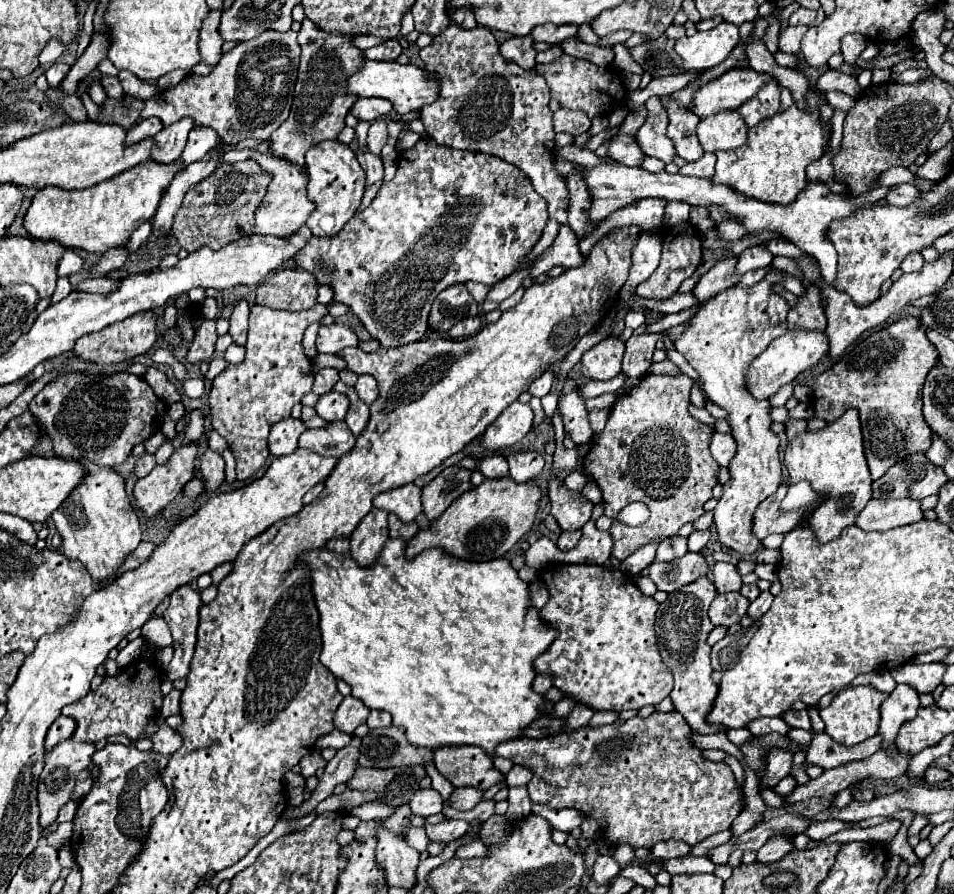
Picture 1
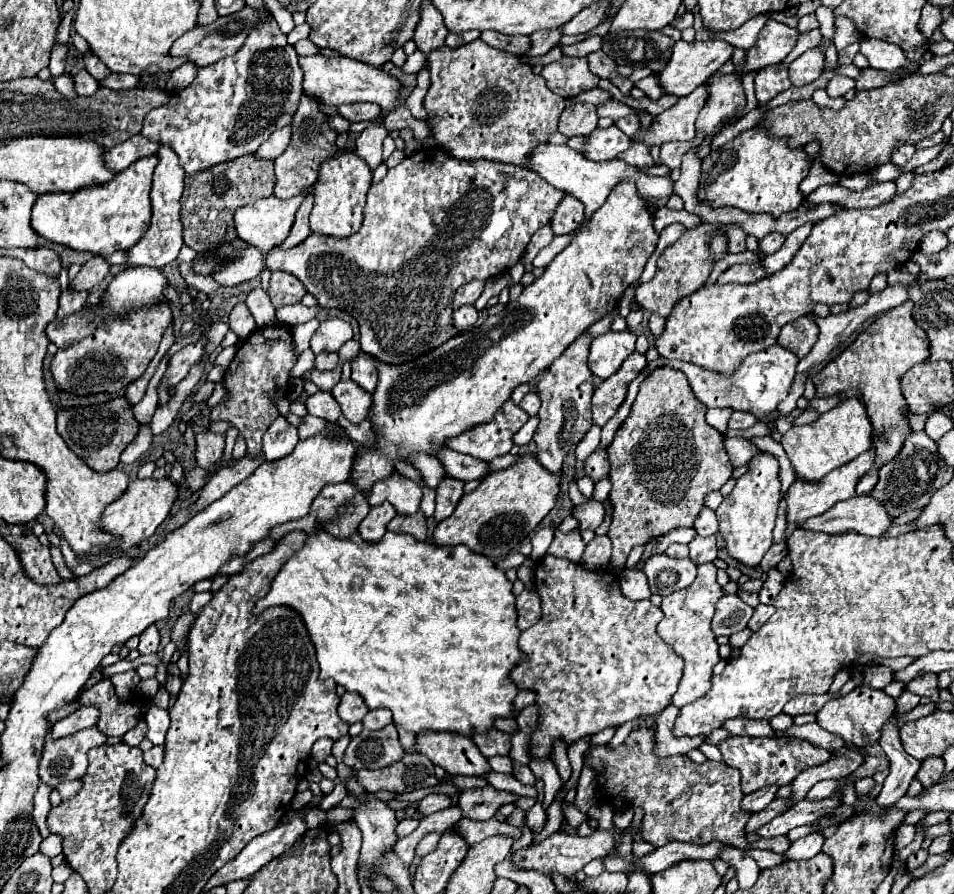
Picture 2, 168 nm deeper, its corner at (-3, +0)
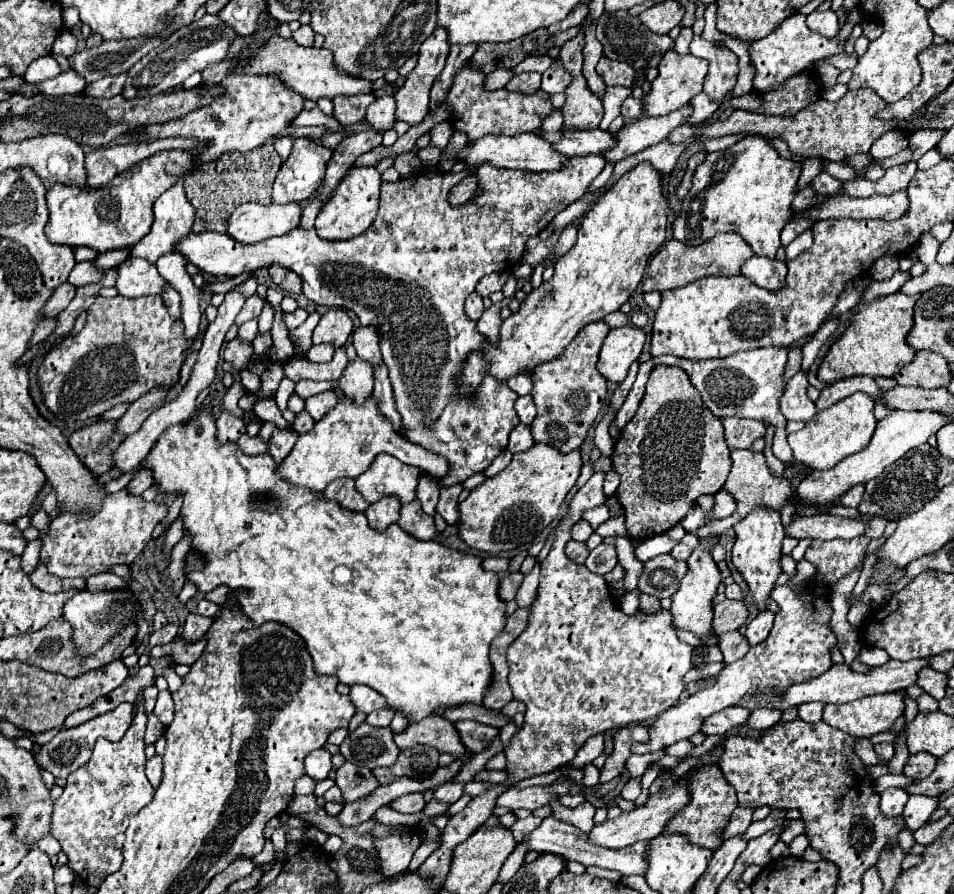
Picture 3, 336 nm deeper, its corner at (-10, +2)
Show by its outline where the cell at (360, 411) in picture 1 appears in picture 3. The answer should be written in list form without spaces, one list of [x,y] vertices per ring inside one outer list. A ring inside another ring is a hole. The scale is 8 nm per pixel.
[[[353,359],[347,363],[343,375],[339,377],[339,387],[345,395],[351,395],[355,403],[363,403],[373,393],[373,367],[363,359]]]

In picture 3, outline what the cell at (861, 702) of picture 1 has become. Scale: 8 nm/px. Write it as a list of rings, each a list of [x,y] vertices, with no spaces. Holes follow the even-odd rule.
[[[881,693],[845,705],[825,705],[823,721],[853,737],[871,737],[889,731],[903,711],[905,703],[901,693]]]

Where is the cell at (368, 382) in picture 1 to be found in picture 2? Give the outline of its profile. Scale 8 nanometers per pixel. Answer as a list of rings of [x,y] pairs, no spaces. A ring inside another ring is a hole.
[[[362,353],[360,357],[356,357],[352,361],[352,381],[358,383],[368,393],[374,393],[376,381],[378,381],[378,371],[376,371],[370,355]]]

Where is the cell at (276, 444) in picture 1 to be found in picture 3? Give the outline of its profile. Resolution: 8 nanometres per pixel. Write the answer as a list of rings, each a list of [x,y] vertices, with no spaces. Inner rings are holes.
[[[283,429],[273,431],[269,439],[269,455],[275,459],[275,463],[281,463],[291,453],[295,441],[297,441],[295,431],[283,431]]]

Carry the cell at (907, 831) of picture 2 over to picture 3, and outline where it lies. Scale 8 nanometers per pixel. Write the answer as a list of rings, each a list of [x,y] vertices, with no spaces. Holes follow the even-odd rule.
[[[911,795],[905,811],[903,811],[903,819],[909,831],[917,831],[921,825],[925,825],[931,817],[931,813],[937,807],[937,799],[933,797],[925,797],[925,795]]]

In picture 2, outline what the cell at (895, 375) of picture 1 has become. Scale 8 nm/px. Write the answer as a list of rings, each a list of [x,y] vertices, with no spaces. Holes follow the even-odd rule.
[[[906,301],[884,315],[880,315],[864,333],[858,335],[858,339],[846,347],[834,361],[830,361],[822,371],[818,371],[812,377],[812,383],[816,385],[816,397],[834,397],[848,389],[860,391],[860,401],[866,405],[866,411],[872,421],[874,429],[874,447],[876,447],[876,467],[872,467],[872,473],[866,473],[858,485],[856,493],[868,493],[876,481],[878,481],[878,469],[892,461],[904,441],[908,439],[910,421],[908,421],[908,403],[904,401],[902,389],[900,389],[900,377],[912,369],[918,363],[924,363],[930,357],[930,345],[926,333],[914,323],[912,319],[912,301]]]

